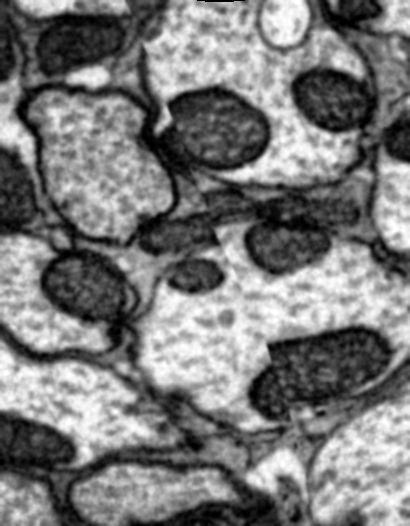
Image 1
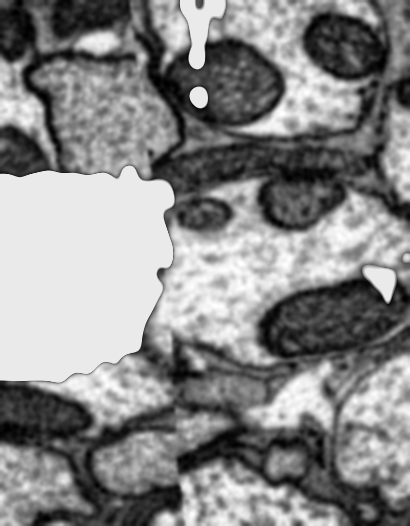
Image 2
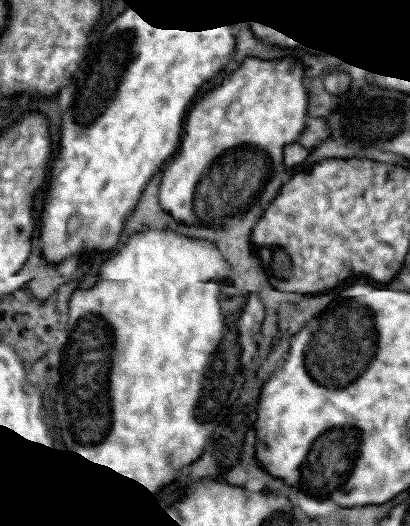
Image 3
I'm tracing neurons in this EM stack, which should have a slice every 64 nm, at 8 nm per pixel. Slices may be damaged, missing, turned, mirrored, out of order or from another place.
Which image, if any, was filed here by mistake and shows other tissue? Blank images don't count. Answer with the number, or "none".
none

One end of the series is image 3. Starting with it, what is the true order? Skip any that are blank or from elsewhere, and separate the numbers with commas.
3, 1, 2

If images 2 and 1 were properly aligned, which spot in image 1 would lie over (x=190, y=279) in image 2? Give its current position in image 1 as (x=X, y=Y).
(x=171, y=341)

